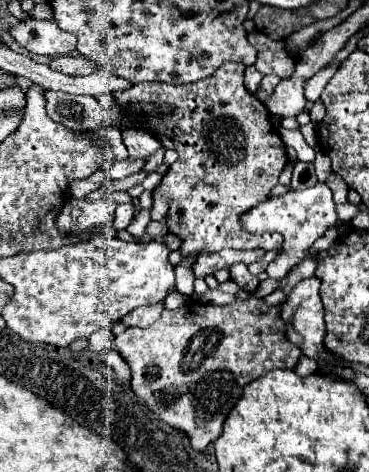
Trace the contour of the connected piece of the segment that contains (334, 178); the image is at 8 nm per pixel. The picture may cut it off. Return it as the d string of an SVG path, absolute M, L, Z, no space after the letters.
M331 174L331 176L327 178L327 182L329 182L329 186L333 188L333 198L335 198L335 202L337 202L337 204L347 204L347 192L349 192L347 182L345 182L339 174Z

